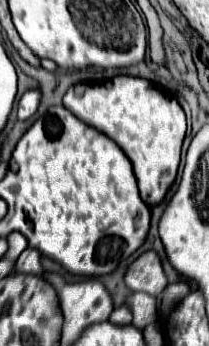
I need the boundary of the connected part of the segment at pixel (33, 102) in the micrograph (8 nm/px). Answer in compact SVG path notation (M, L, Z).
M38 88L26 90L18 100L18 120L28 120L38 110L40 100L42 100L42 92L38 92Z

